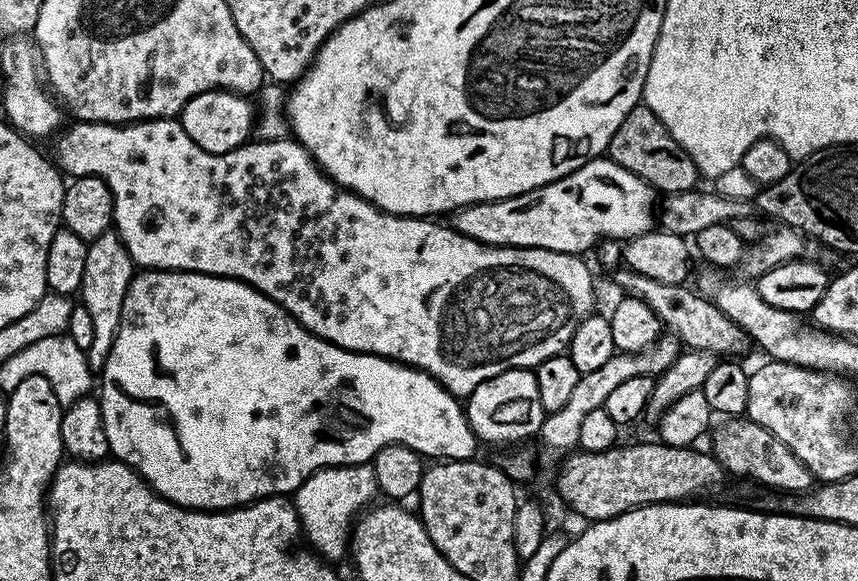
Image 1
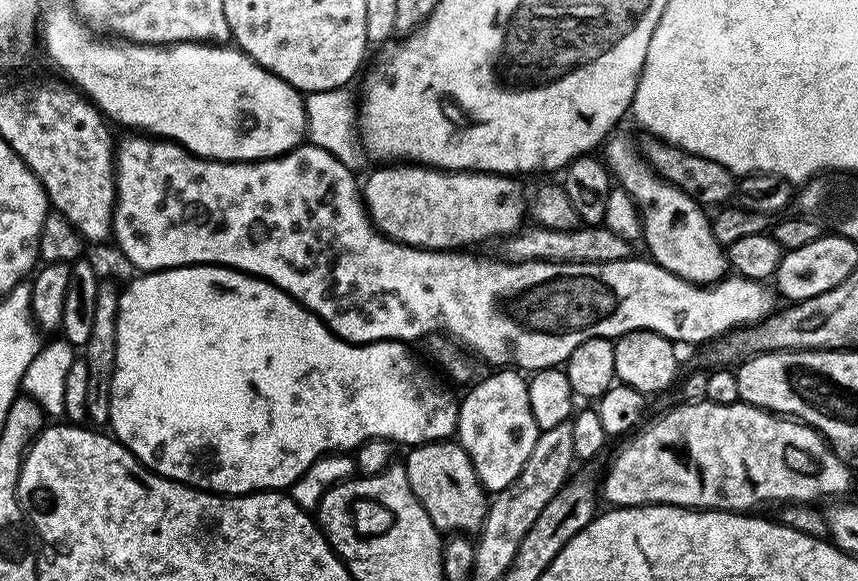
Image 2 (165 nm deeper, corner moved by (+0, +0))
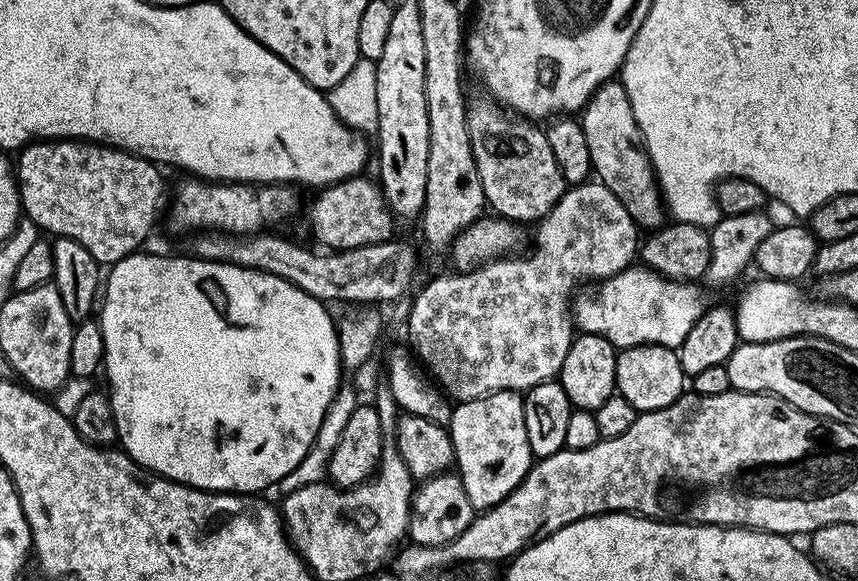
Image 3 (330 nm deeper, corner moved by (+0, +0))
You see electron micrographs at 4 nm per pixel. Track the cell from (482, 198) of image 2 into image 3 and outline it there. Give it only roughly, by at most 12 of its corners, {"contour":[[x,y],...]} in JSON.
{"contour":[[380,185],[321,187],[308,228],[328,250],[393,239]]}

